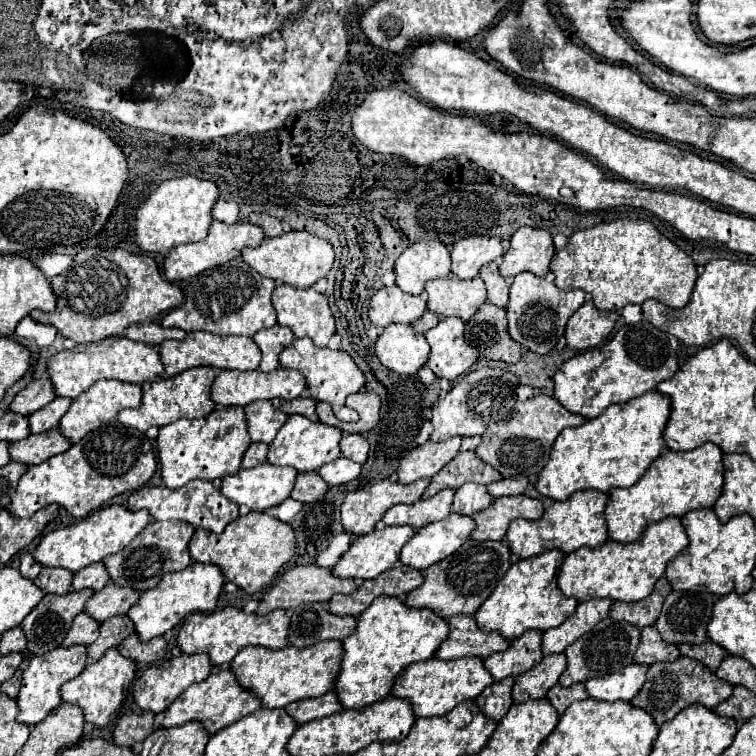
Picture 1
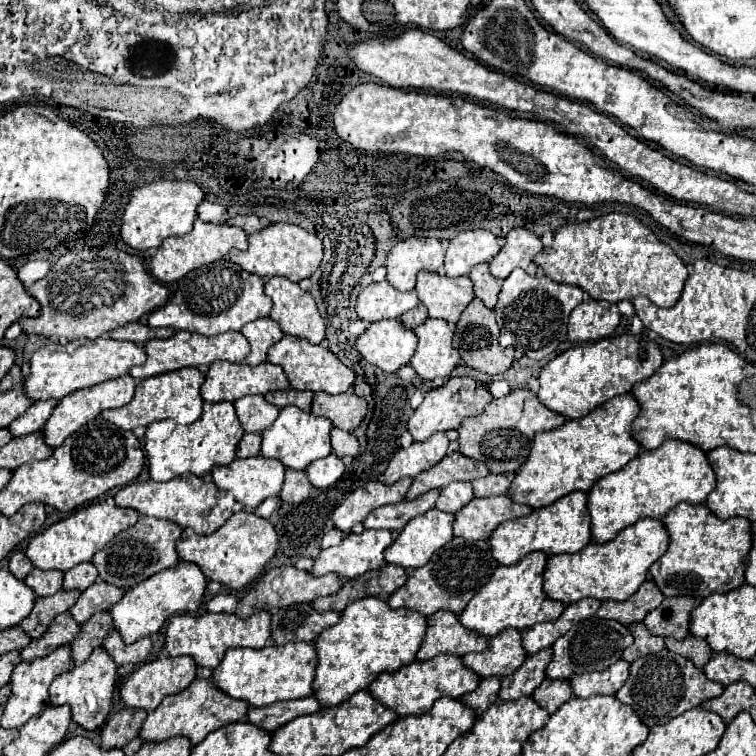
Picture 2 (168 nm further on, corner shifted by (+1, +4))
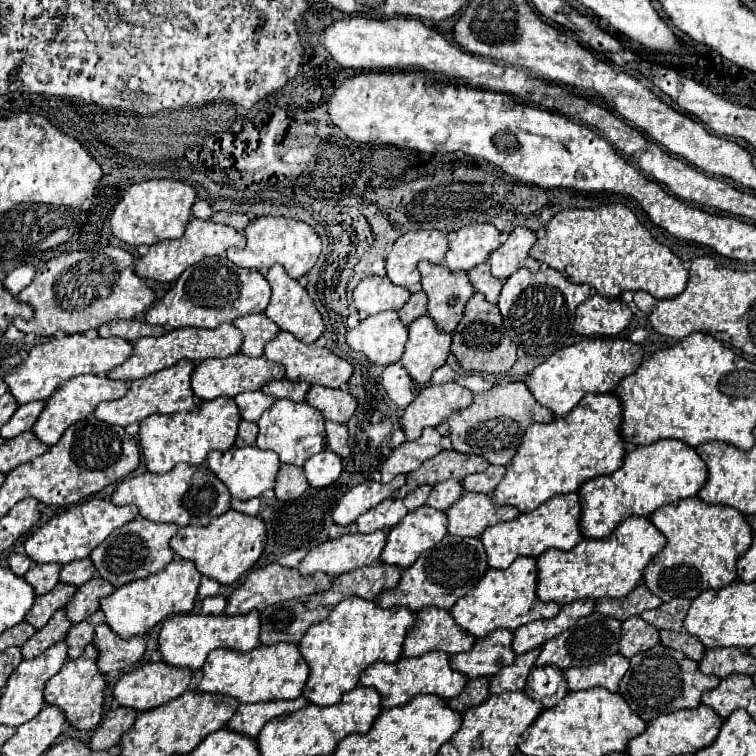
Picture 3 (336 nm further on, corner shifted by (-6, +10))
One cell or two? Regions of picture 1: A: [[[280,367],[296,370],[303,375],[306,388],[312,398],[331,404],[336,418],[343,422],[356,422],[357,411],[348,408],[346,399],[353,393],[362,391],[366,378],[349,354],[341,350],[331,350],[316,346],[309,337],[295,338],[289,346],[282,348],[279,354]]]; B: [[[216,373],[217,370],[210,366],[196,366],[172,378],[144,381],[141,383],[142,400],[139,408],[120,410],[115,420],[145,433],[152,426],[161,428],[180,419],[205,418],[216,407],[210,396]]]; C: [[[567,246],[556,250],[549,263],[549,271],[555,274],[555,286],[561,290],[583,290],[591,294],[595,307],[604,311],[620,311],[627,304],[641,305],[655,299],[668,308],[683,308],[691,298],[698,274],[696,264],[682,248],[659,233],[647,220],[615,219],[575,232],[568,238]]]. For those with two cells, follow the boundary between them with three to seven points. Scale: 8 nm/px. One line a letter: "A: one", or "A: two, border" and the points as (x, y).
A: one
B: one
C: one

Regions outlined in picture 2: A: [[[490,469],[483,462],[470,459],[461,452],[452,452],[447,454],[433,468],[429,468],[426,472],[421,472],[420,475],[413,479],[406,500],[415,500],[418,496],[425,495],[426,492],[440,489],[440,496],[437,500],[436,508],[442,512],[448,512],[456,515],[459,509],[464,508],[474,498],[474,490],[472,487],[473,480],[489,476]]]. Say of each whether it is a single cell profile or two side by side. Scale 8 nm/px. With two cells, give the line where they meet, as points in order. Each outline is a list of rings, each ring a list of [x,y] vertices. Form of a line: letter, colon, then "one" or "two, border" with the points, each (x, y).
A: two, border (471, 483), (469, 481), (454, 480), (440, 489)

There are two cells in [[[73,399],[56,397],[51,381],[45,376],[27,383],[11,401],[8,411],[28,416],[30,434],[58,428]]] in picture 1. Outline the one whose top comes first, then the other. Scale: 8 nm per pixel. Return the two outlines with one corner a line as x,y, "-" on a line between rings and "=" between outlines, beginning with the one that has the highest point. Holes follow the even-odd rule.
45,376
40,380
27,383
11,401
8,411
21,416
29,416
33,412
49,404
56,398
51,381
=
56,397
43,408
29,414
28,426
30,434
39,434
46,430
58,428
59,422
67,409
73,403
73,399

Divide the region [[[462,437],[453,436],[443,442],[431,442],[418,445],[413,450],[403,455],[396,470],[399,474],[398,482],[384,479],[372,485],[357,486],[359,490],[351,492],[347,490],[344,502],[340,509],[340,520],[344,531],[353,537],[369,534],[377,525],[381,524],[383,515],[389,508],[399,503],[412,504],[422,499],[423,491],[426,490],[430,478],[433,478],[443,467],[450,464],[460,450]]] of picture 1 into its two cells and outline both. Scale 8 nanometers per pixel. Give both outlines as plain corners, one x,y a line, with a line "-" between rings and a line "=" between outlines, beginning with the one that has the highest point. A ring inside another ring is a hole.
453,436
443,442
418,445
403,455
396,470
401,484
411,484
422,478
433,478
443,467
450,464
460,450
462,437
=
422,478
405,485
384,479
372,485
357,486
359,490
355,490
355,492
351,492
351,489
347,490
340,509
340,520
344,531
353,537
369,534
377,525
381,524
383,515
389,508
399,503
412,504
422,499
423,491
426,490
429,481
428,478

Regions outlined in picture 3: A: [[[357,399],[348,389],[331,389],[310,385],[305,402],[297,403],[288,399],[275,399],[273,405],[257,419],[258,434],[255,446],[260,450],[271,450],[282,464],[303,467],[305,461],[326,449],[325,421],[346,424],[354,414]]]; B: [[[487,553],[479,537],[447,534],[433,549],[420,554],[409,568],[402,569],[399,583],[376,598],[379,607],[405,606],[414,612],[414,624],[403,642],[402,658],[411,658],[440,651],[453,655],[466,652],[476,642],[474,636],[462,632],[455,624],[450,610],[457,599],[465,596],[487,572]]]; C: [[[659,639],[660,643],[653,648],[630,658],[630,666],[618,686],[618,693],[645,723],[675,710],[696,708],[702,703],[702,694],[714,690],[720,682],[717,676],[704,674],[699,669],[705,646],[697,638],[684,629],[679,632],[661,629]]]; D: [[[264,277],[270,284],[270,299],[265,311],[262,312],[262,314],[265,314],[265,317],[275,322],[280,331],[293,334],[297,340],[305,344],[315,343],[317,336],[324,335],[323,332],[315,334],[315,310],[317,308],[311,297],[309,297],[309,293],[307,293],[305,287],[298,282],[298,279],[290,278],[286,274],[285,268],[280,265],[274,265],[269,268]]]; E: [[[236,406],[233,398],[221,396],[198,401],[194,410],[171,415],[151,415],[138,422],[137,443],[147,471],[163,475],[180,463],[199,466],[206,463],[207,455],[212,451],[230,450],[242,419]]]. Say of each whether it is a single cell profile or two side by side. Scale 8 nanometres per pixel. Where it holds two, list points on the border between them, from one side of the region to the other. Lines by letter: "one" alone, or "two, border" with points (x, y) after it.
A: two, border (305, 403), (315, 407), (326, 420)
B: two, border (449, 611), (441, 607), (424, 606), (414, 613)
C: two, border (659, 643), (669, 648), (677, 649), (697, 663)
D: one
E: one

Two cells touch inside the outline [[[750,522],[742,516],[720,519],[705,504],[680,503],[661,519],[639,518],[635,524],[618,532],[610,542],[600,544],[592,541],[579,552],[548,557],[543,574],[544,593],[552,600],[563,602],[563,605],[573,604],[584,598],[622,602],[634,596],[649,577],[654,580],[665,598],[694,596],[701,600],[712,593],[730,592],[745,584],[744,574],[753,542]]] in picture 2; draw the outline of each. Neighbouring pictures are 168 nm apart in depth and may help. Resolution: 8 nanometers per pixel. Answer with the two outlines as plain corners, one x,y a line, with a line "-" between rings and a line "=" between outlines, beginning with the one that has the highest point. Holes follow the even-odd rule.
680,503
676,508
669,510
661,518
670,535
668,550
657,562
652,564
649,577
657,584
665,598
674,596
694,596
706,598
712,593
726,593
745,584
745,571
750,550
752,550
753,535
750,520
742,516
720,519
715,512
705,504
=
639,518
635,524
618,532
610,542
600,544
592,541
579,552
548,557
543,574
544,593
552,600
563,602
563,605
573,604
584,598
622,602
634,596
640,585
649,578
652,564
665,554
668,545
670,535
661,519

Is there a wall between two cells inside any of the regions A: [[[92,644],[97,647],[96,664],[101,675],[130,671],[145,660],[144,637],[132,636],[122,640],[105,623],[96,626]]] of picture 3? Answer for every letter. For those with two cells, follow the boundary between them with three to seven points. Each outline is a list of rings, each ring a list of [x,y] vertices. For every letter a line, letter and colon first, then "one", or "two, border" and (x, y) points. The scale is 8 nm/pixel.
A: one

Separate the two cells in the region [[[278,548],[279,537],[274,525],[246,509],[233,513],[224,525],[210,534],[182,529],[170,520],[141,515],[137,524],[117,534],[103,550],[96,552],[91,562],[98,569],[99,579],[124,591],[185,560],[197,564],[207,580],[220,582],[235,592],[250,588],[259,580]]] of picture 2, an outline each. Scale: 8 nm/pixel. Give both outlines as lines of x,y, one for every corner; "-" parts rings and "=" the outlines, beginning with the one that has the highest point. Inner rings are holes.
240,510
227,518
215,532
201,534
193,529
183,529
176,542
179,558
197,564
207,580
222,583
232,591
250,588
266,571
279,548
279,537
274,525
253,511
=
141,515
137,524
117,534
103,550
96,552
91,562
98,569
99,579
127,591
157,572
178,564
181,558
176,550
176,542
182,532
181,526
175,522

